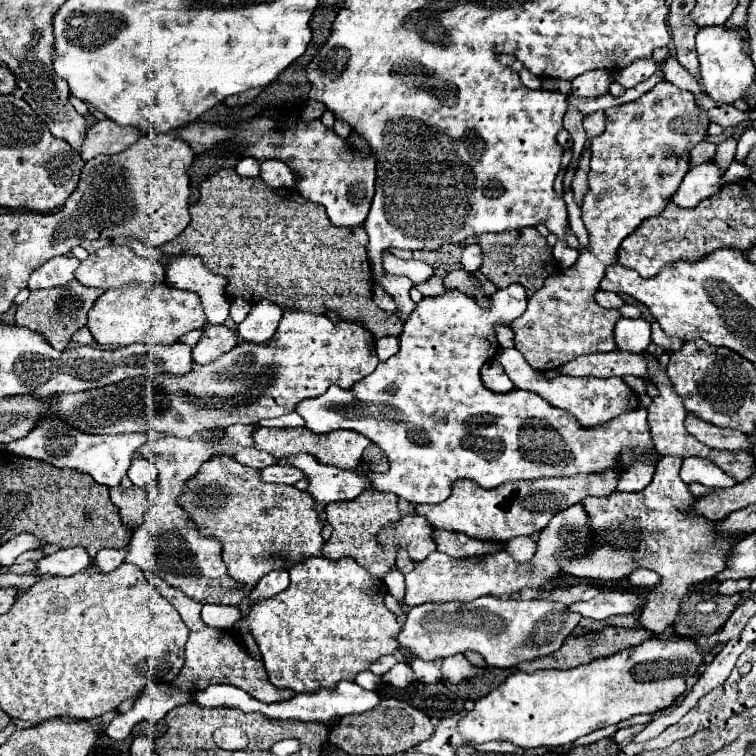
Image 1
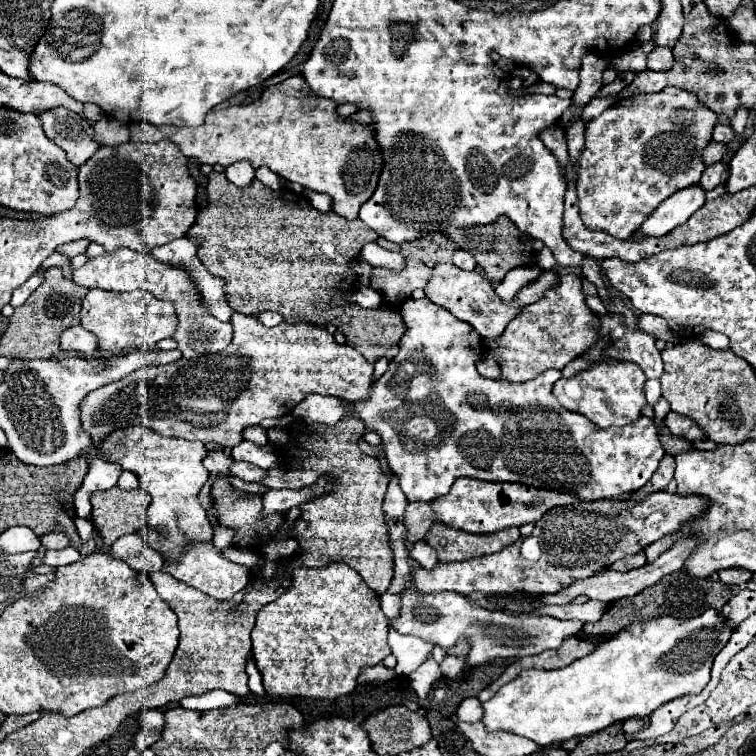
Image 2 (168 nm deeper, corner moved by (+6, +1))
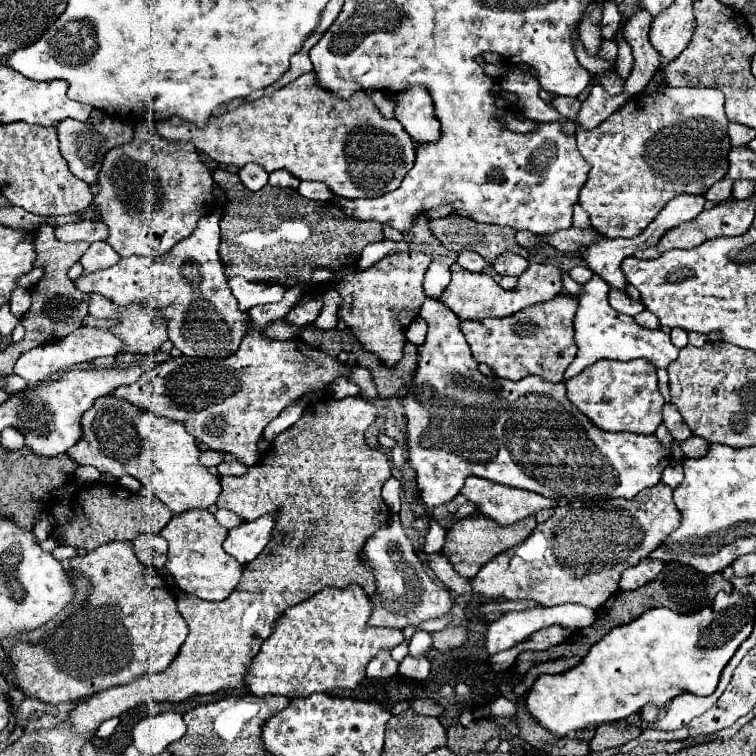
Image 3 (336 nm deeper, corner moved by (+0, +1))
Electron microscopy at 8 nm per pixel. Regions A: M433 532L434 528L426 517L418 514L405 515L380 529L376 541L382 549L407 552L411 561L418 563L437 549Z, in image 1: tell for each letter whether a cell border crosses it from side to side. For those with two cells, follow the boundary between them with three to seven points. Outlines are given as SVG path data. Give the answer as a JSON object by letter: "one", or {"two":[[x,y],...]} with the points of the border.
{"A":"one"}

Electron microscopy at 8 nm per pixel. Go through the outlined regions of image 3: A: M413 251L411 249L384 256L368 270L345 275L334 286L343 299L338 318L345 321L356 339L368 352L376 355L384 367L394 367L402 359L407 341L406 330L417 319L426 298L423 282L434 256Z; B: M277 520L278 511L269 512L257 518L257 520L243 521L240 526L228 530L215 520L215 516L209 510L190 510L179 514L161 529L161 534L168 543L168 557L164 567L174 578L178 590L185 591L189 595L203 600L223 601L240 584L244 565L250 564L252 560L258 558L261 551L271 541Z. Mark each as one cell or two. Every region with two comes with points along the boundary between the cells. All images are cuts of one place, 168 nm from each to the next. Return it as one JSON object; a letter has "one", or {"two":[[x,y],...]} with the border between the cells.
{"A":"one","B":{"two":[[228,530],[221,545],[243,565]]}}

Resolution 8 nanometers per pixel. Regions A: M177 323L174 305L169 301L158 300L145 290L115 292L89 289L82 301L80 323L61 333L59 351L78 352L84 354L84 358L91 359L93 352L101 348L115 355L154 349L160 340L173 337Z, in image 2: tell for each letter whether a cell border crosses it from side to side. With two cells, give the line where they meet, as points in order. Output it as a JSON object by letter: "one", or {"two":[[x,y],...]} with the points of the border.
{"A":{"two":[[80,322],[97,338],[99,348]]}}

